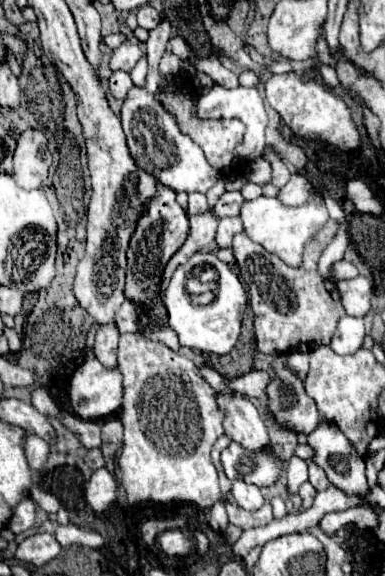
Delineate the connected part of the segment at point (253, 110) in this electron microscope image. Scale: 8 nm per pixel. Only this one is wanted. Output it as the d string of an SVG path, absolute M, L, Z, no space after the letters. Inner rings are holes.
M215 87L201 95L197 99L197 115L203 119L221 119L221 117L235 117L245 125L244 140L237 145L235 150L236 165L247 165L249 161L261 157L261 151L265 147L265 127L267 127L267 113L263 107L263 95L257 87L237 87L237 89L225 89Z

